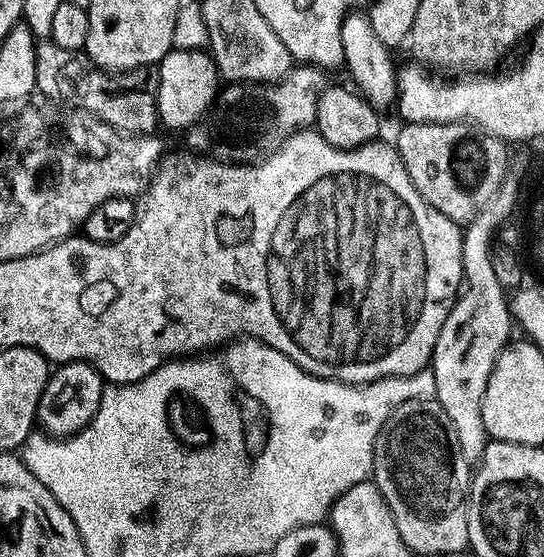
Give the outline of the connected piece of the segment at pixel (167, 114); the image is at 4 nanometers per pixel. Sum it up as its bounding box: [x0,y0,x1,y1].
[155,50,219,126]

